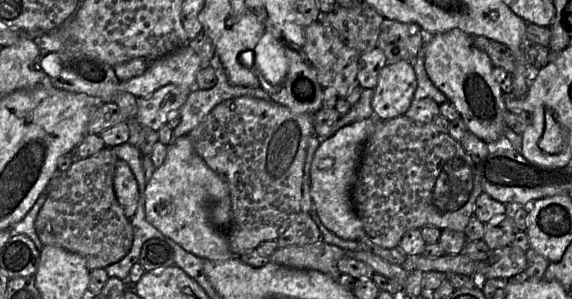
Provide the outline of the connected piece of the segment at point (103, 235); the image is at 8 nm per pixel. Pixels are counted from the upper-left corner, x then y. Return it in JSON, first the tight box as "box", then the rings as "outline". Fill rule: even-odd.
{"box":[35,148,133,271],"outline":[[[104,148],[97,154],[85,159],[78,159],[64,172],[55,174],[51,179],[52,187],[47,193],[46,202],[41,207],[35,220],[35,231],[44,246],[55,246],[83,256],[89,271],[105,269],[107,266],[119,262],[131,249],[133,243],[133,229],[120,207],[115,196],[113,178],[118,156]]]}

